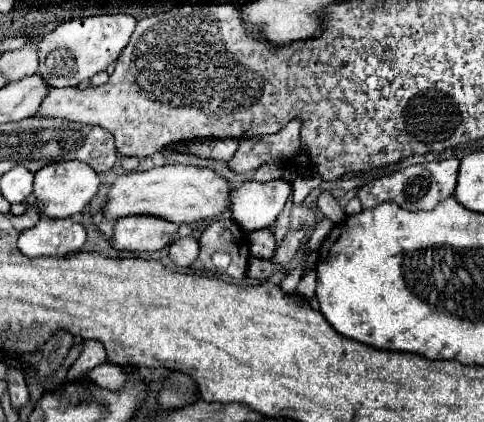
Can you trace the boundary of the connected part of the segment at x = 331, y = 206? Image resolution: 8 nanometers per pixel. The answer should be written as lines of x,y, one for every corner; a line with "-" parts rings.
323,192
317,199
317,205
326,218
333,223
339,223
345,217
345,213
330,192

